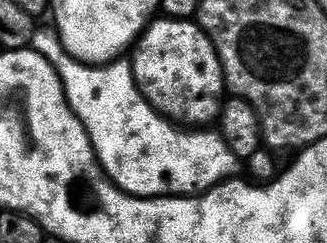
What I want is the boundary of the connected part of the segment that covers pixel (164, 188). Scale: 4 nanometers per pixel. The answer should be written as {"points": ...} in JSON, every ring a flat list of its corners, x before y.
{"points":[[35,31,32,41,32,49,43,54,60,76,67,103,84,124,106,177,124,193,146,198,197,196,227,181,240,166,240,159,228,148,221,133,213,134,210,128,179,128,159,114,142,95,129,61,82,62,66,51,61,37,53,31]]}

